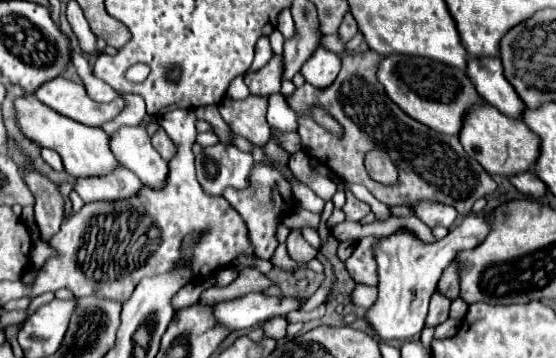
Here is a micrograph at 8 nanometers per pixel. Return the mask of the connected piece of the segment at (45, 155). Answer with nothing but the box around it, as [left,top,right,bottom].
[41,148,63,172]

